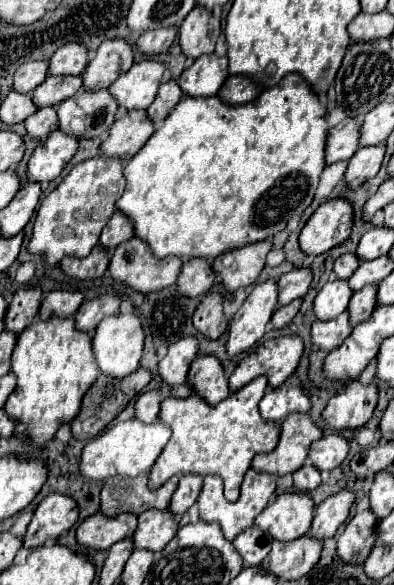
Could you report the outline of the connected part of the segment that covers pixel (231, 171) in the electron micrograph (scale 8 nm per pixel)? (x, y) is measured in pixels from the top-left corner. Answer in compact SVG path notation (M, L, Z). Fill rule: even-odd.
M286 74L280 84L266 88L260 92L260 96L248 104L242 106L226 106L216 96L212 98L182 98L180 104L168 114L168 118L154 130L154 134L148 138L148 142L138 150L138 154L124 166L124 178L126 178L126 188L122 198L116 202L116 210L120 210L124 216L130 218L134 236L144 240L152 254L156 258L166 258L166 256L178 256L178 258L208 258L214 260L216 256L232 250L232 248L242 248L246 244L262 242L266 238L272 238L280 230L286 228L286 224L294 218L300 216L312 202L314 190L318 186L318 176L324 170L324 144L326 144L326 110L322 108L320 100L316 94L312 94L310 86L306 84L304 78L298 74Z

